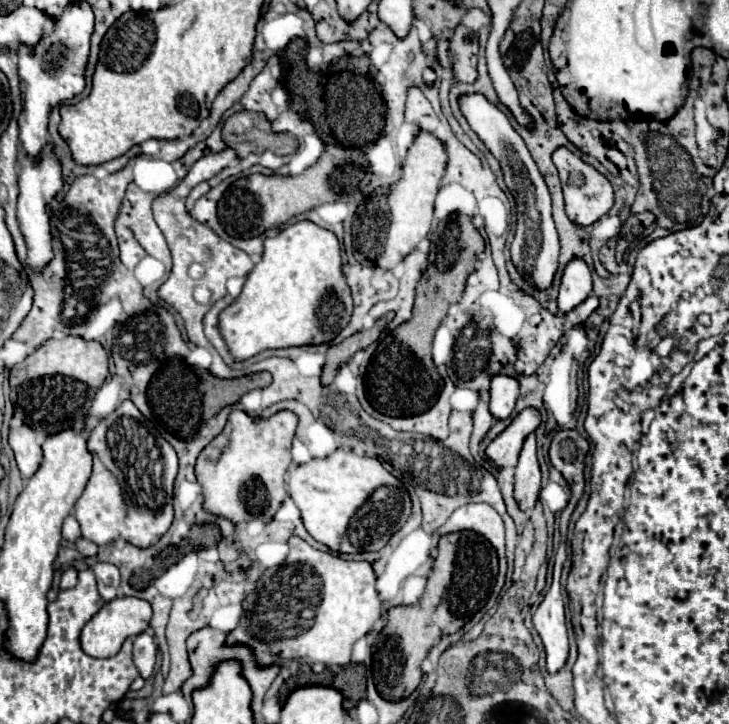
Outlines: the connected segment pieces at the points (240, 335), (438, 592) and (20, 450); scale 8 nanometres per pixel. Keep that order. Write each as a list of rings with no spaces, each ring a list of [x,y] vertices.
[[[304,220],[264,240],[262,260],[248,274],[236,302],[220,312],[218,328],[232,358],[242,362],[268,348],[330,344],[350,316],[352,296],[342,274],[340,242],[330,230]]]
[[[456,532],[440,538],[438,558],[428,576],[424,598],[414,606],[390,608],[388,624],[380,632],[380,642],[376,642],[376,650],[372,654],[372,678],[384,700],[402,700],[418,688],[422,680],[420,664],[428,650],[442,638],[442,630],[460,630],[480,608],[484,608],[496,584],[496,576],[496,550],[486,538],[474,532]]]
[[[22,424],[20,428],[14,428],[10,432],[10,448],[14,450],[18,468],[22,478],[32,478],[42,462],[42,450],[40,450],[40,442],[38,442],[38,434],[28,428],[26,424]]]

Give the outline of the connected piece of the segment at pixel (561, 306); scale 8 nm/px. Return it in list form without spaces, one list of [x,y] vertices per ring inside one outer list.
[[[574,258],[564,274],[562,274],[562,284],[560,284],[560,294],[558,294],[558,310],[560,314],[568,314],[574,306],[582,304],[592,292],[592,278],[588,266]]]

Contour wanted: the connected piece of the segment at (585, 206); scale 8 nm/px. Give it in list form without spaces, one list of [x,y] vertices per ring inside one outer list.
[[[558,148],[552,154],[554,166],[560,174],[560,182],[562,182],[562,192],[564,192],[564,202],[566,202],[566,216],[578,224],[578,226],[590,226],[594,224],[598,218],[602,218],[614,204],[614,194],[612,194],[612,186],[610,182],[596,172],[592,166],[584,164],[576,154],[572,154],[568,148]]]

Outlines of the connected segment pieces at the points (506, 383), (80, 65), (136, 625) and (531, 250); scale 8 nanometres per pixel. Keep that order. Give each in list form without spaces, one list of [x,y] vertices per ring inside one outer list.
[[[494,376],[490,386],[490,414],[498,420],[506,420],[518,400],[518,380],[510,376]]]
[[[72,4],[64,10],[62,18],[56,22],[54,32],[46,38],[42,38],[38,42],[38,46],[34,50],[22,46],[18,50],[18,68],[20,68],[20,90],[22,90],[22,98],[24,98],[24,108],[20,114],[20,146],[28,156],[38,156],[42,154],[42,148],[48,144],[48,114],[54,106],[58,106],[62,100],[70,100],[74,96],[78,96],[86,82],[84,82],[84,66],[88,60],[88,52],[90,52],[90,36],[94,30],[94,14],[90,4]]]
[[[126,596],[124,598],[114,598],[112,602],[104,604],[104,608],[96,616],[92,616],[88,620],[88,624],[82,628],[82,636],[80,636],[82,650],[88,656],[94,656],[94,658],[116,656],[126,638],[138,636],[150,626],[150,618],[152,618],[152,606],[146,600],[126,598]]]
[[[464,94],[458,98],[460,112],[470,124],[470,128],[478,134],[478,138],[484,142],[484,146],[492,152],[492,156],[500,162],[500,168],[504,172],[504,182],[514,196],[516,202],[516,236],[510,244],[510,256],[516,266],[516,270],[522,274],[524,280],[528,280],[534,288],[546,290],[554,282],[554,274],[558,270],[558,232],[552,220],[552,204],[550,204],[550,192],[548,186],[532,160],[522,136],[512,128],[508,116],[494,106],[484,94]]]

